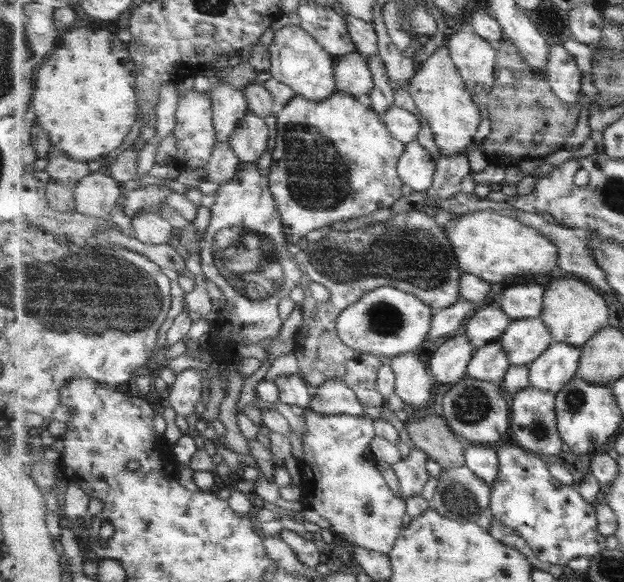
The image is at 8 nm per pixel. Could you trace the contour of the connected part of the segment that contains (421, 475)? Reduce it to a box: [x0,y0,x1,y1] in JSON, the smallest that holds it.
[391,446,431,498]

